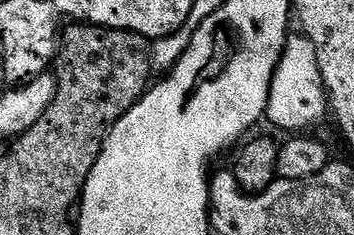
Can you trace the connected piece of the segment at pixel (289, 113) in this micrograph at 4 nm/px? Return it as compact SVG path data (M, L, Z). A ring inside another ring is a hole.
M296 32L284 45L284 54L280 57L278 68L268 97L267 121L272 121L280 130L288 132L308 132L325 117L329 117L328 92L324 89L322 72L318 68L318 56L314 44L303 33Z

